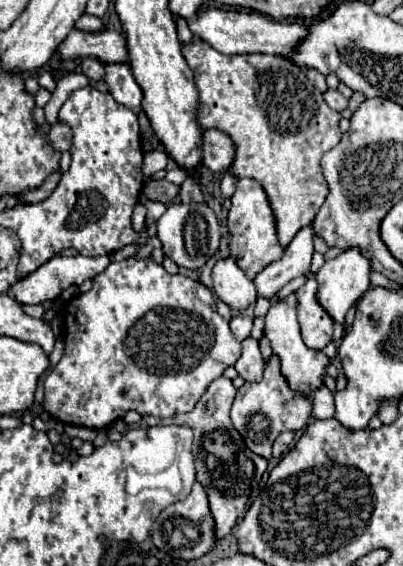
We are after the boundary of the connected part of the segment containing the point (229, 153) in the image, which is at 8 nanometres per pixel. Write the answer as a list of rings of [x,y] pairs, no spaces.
[[[203,130],[203,166],[211,172],[229,170],[235,160],[235,144],[221,130]]]

